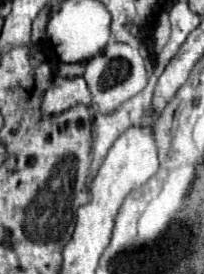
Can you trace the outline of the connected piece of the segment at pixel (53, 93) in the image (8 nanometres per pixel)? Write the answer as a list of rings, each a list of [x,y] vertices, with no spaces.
[[[83,75],[67,79],[67,77],[55,77],[49,91],[43,99],[43,111],[47,115],[61,113],[77,103],[91,103],[91,91],[83,79]]]

